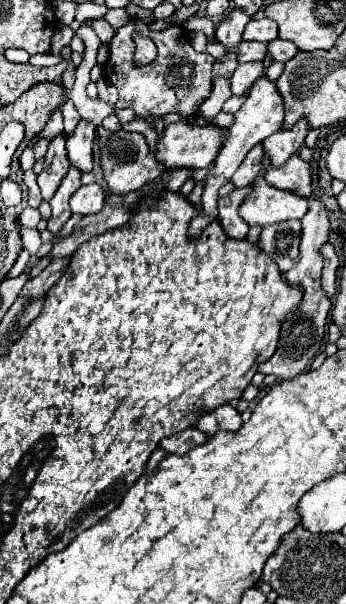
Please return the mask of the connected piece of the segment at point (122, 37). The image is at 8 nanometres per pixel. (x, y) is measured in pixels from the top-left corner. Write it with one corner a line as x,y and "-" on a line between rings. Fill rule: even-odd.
130,21
120,27
110,43
110,57
104,65
108,81
118,89
116,109
132,109
138,117
160,117
166,113
180,113
182,117
192,117
198,107
212,93
212,67
214,57
208,53
198,53
192,49
188,35
182,27
172,25
164,31
150,31
144,21
-
132,31
152,37
158,47
158,57
150,65
134,63
134,41

